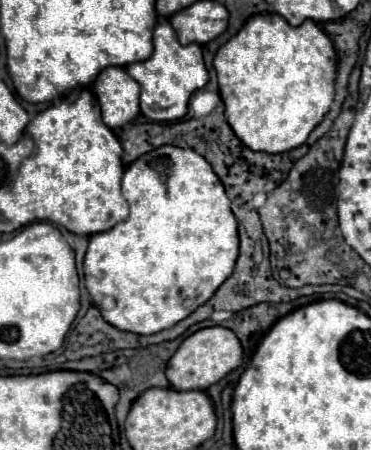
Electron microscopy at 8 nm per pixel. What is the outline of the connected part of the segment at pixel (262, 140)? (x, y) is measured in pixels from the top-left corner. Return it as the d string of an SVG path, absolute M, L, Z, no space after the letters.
M278 13L254 15L214 57L226 121L252 151L284 153L306 143L334 101L336 49L314 21L292 27Z

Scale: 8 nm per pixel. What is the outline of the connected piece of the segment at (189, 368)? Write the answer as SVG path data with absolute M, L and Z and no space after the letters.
M206 327L182 341L178 351L168 361L166 377L176 391L190 391L190 389L206 391L210 385L218 383L230 371L234 371L240 363L242 363L242 345L234 335L234 331L226 327Z

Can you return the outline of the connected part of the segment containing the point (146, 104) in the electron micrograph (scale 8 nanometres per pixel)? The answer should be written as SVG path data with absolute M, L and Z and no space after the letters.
M162 21L154 29L154 53L148 61L132 63L126 71L140 83L140 109L152 121L176 121L188 113L188 103L194 91L208 83L208 71L204 67L202 49L196 43L180 45L174 29L168 21Z

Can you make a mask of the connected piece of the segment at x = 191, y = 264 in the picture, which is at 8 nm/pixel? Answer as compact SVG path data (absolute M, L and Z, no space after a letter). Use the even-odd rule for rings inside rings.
M164 145L142 155L126 169L122 195L130 205L130 215L110 231L90 237L84 259L84 283L106 323L120 331L154 335L194 313L232 275L238 257L238 221L224 185L210 163L194 149ZM106 297L114 299L110 309L104 307Z

